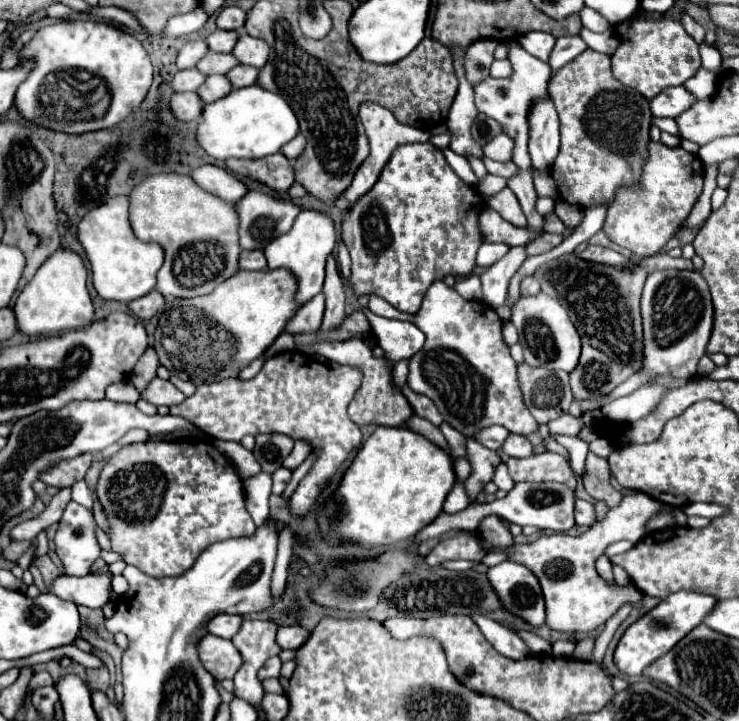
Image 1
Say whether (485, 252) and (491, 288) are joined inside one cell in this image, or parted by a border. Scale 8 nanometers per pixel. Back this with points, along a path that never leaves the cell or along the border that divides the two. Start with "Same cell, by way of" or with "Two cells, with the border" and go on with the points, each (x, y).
Two cells, with the border (482, 270), (486, 270), (494, 265), (494, 263), (497, 263), (511, 248)

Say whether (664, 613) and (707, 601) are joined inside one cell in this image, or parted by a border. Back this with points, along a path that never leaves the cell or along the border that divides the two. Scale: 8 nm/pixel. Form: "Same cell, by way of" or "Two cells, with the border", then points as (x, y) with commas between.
Same cell, by way of (692, 600)

